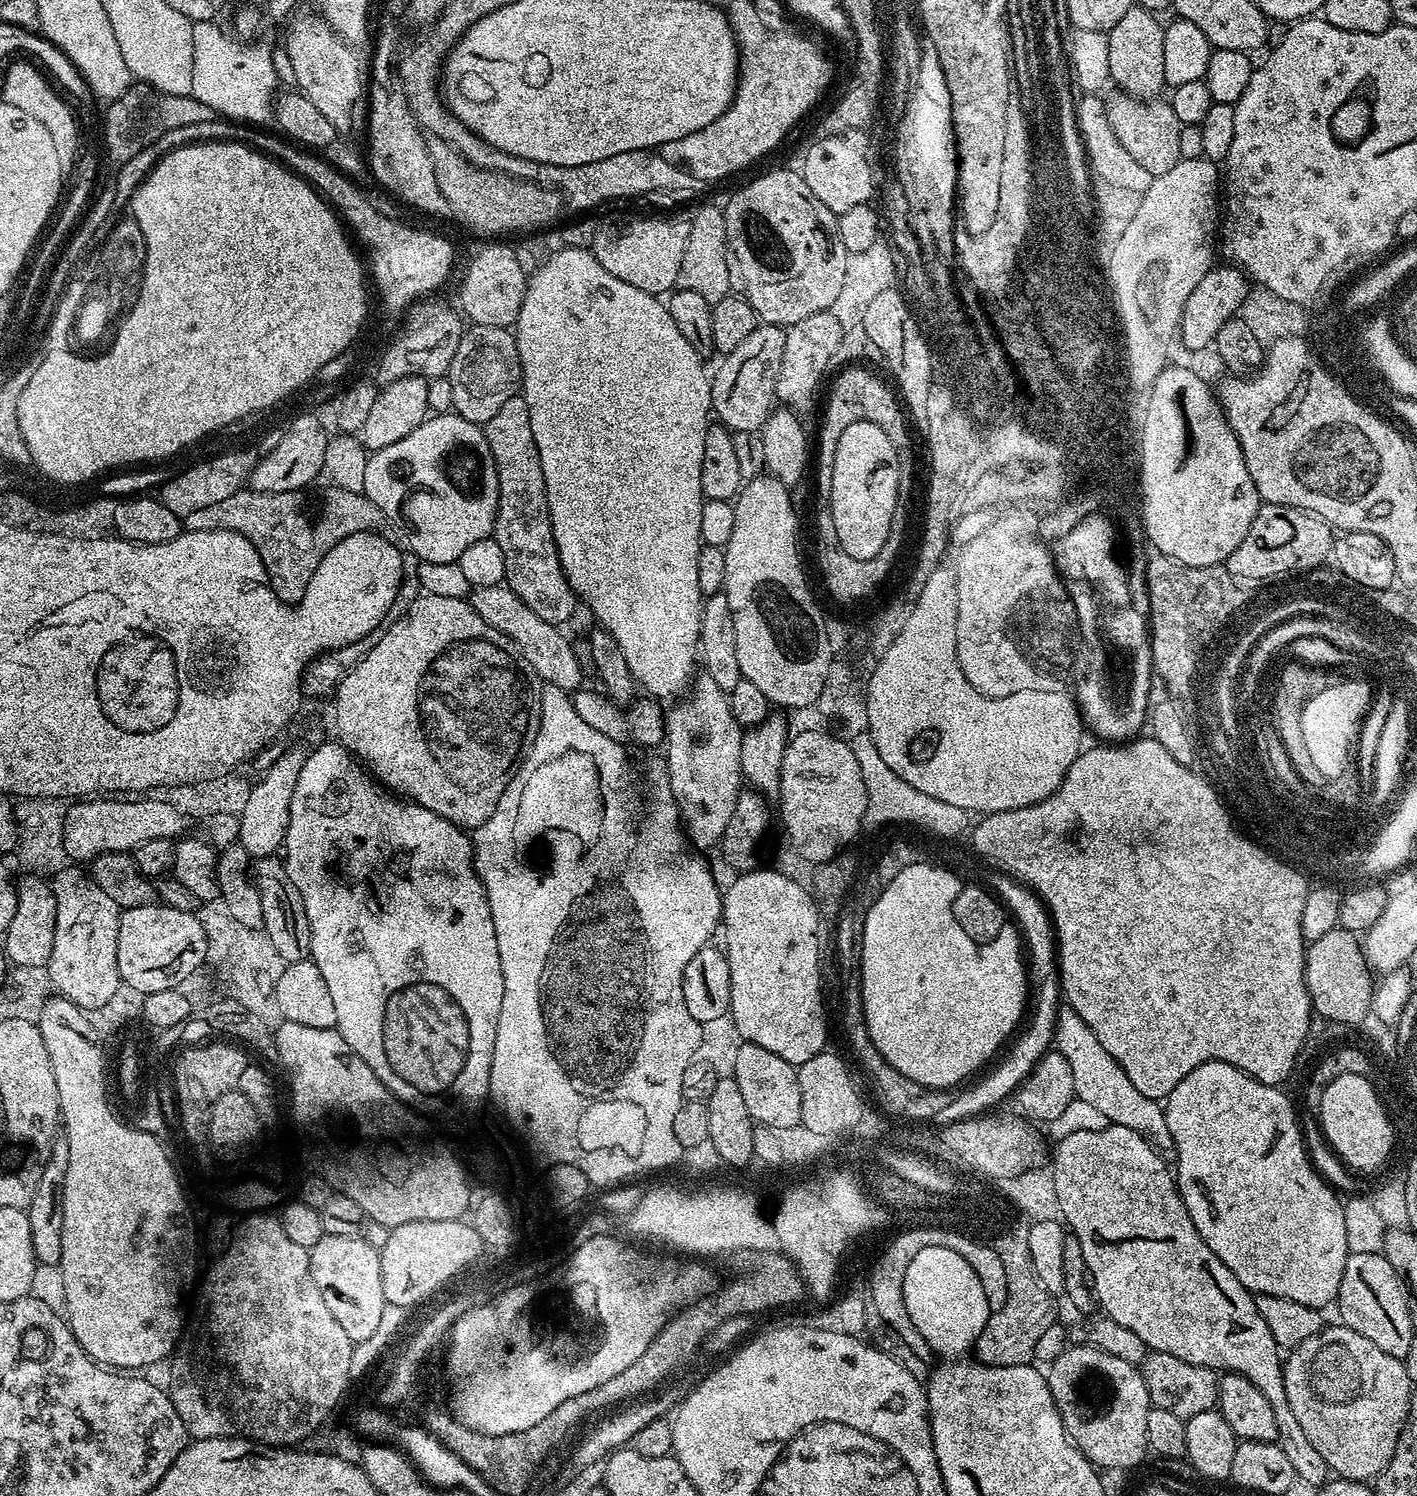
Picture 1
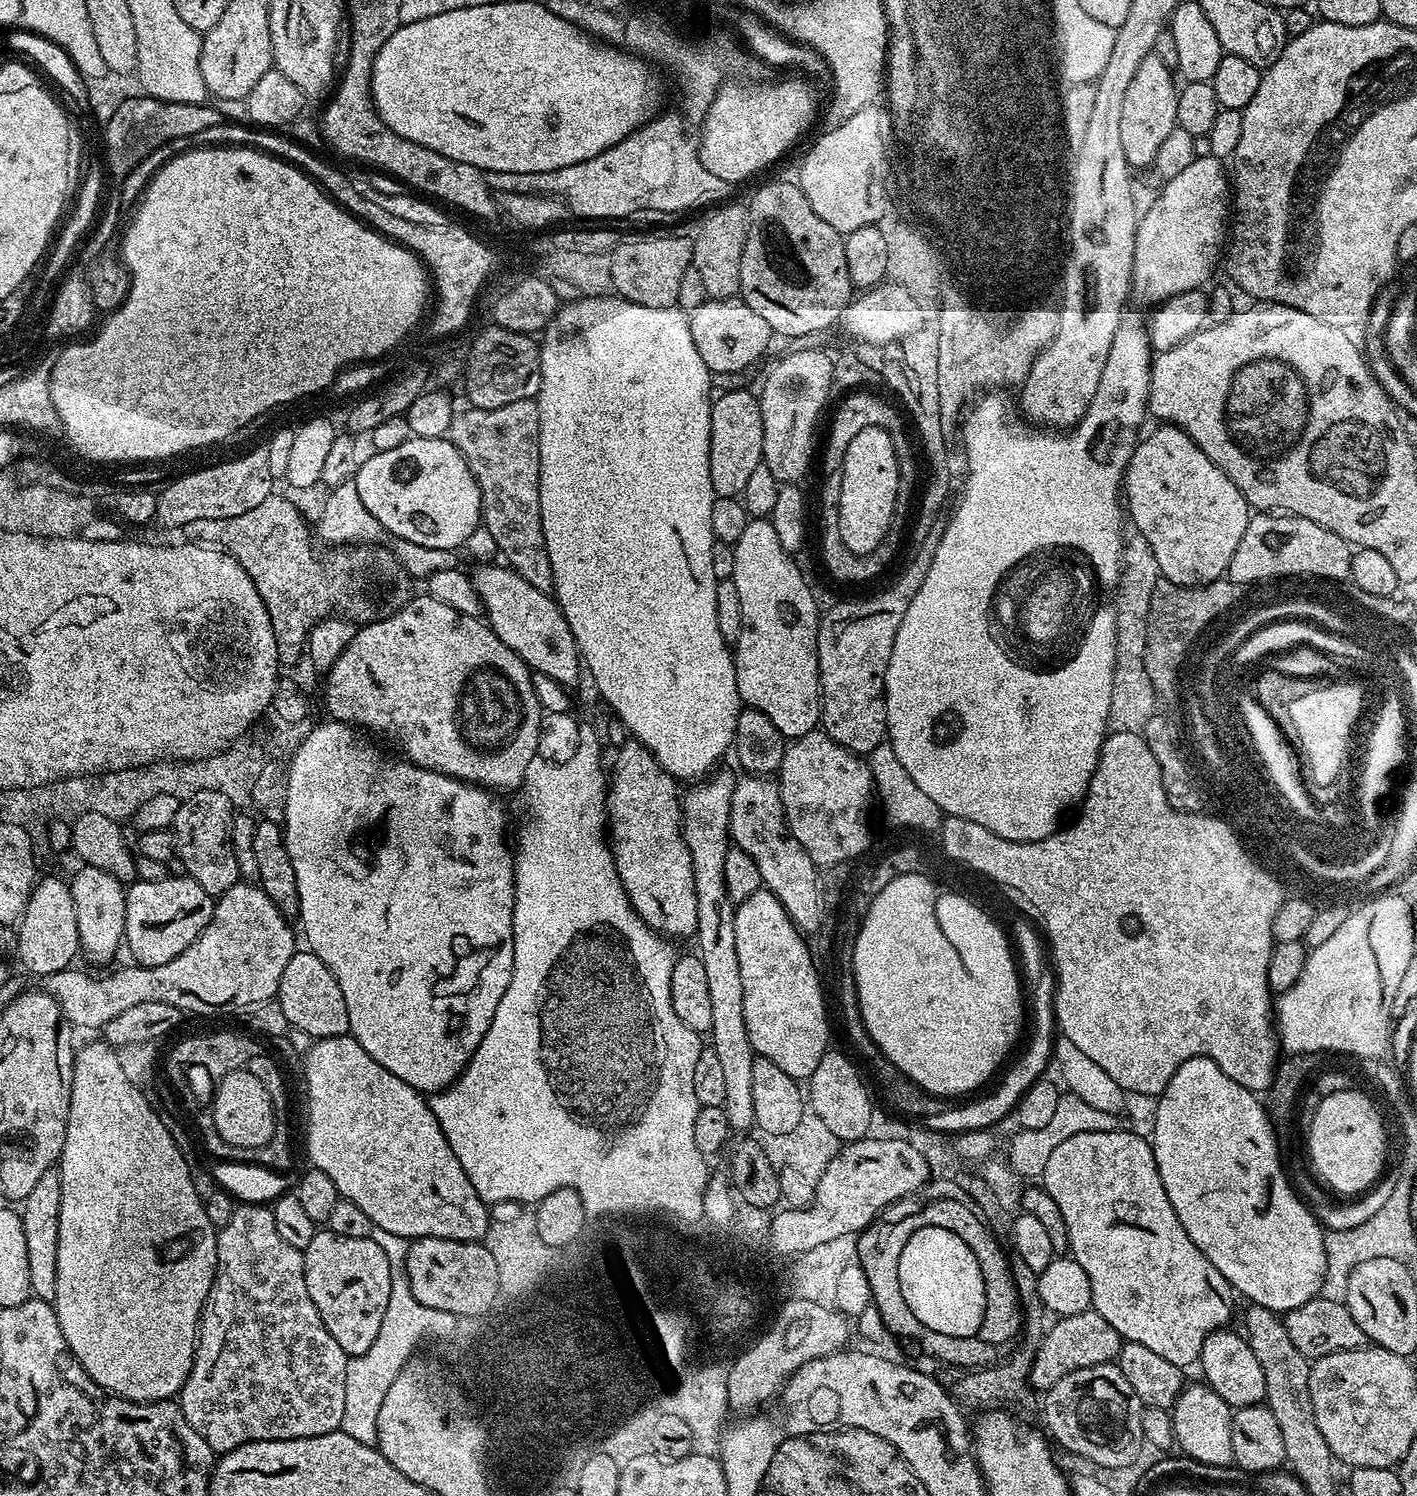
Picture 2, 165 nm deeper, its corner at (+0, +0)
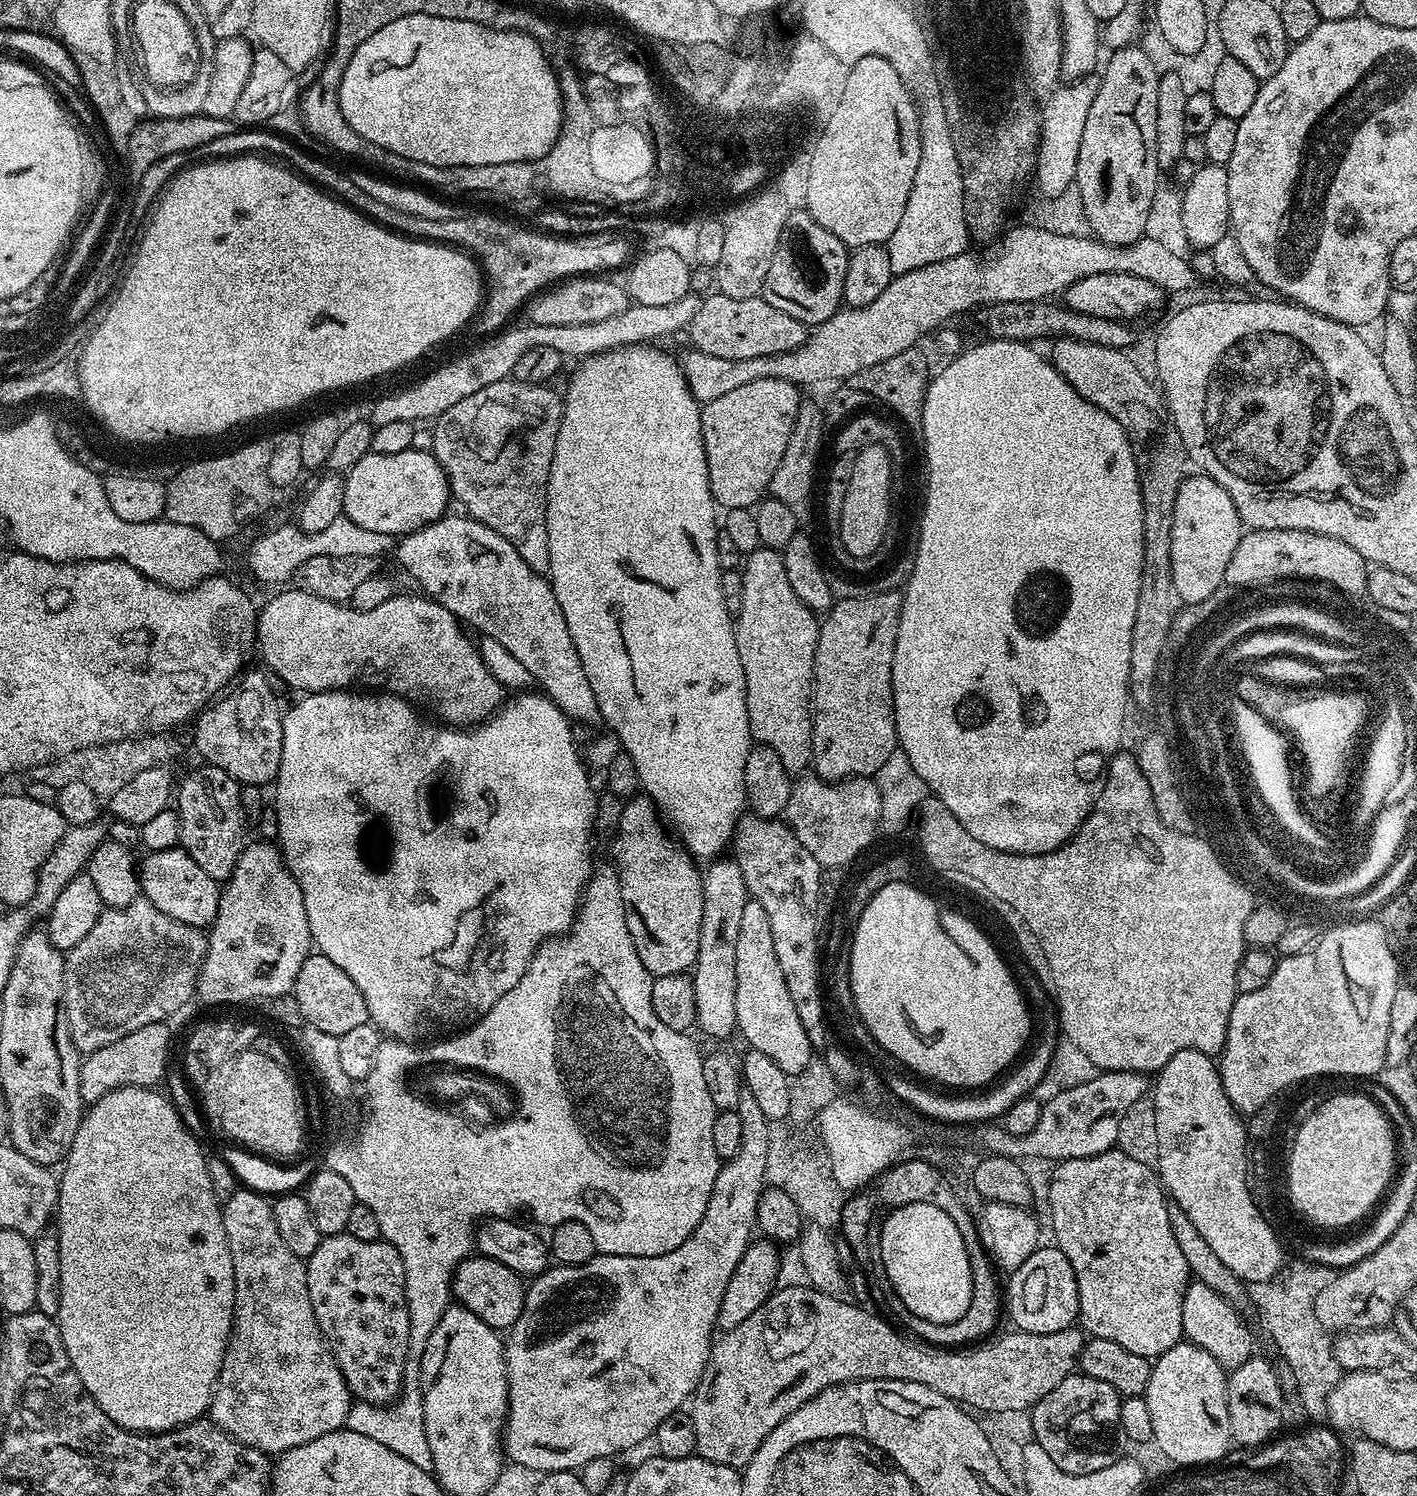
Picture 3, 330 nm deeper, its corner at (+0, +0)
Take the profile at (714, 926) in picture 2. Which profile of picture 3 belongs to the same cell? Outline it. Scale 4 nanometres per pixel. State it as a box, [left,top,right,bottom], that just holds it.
[502,1090,774,1474]

